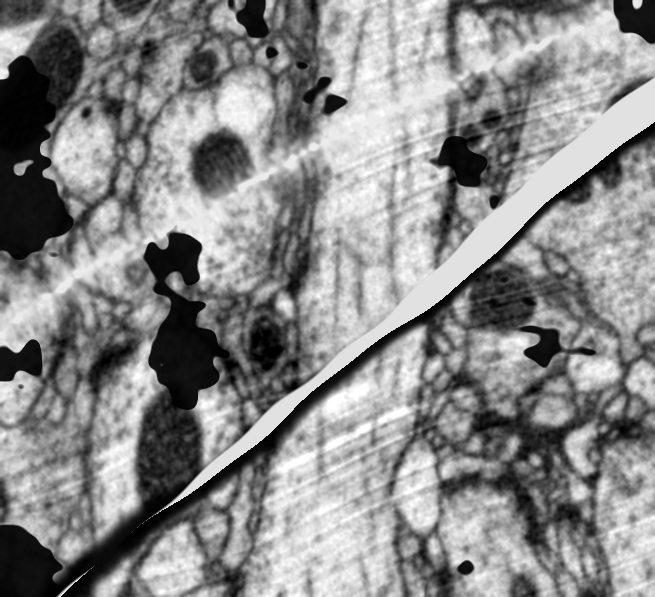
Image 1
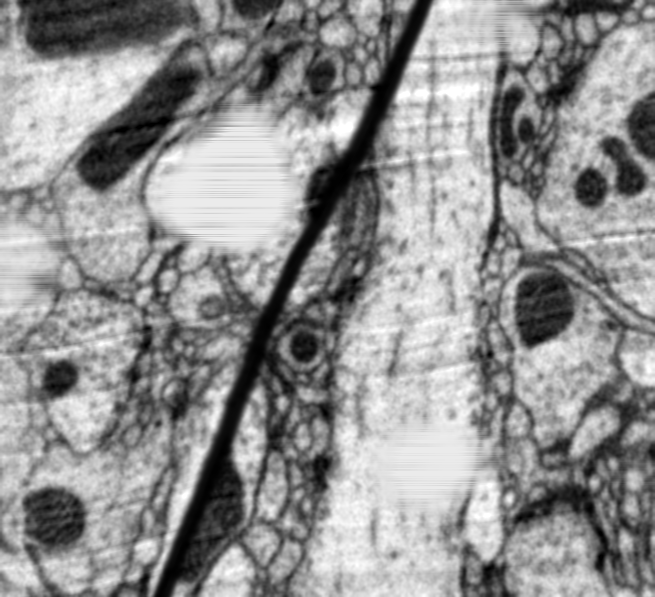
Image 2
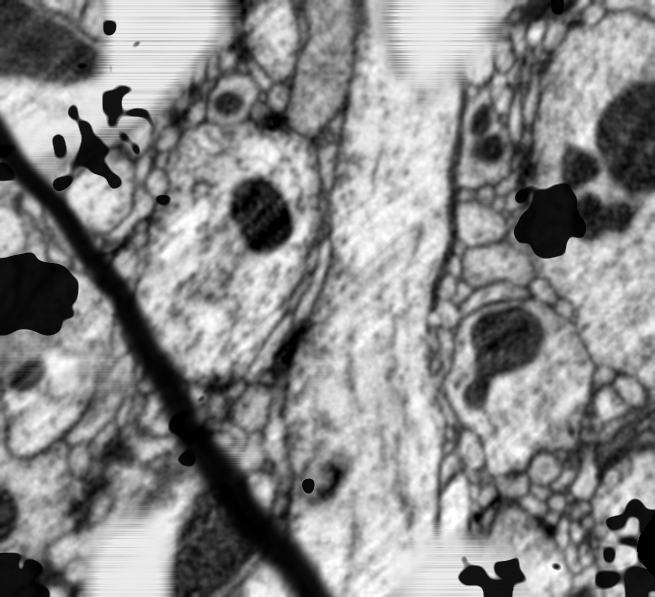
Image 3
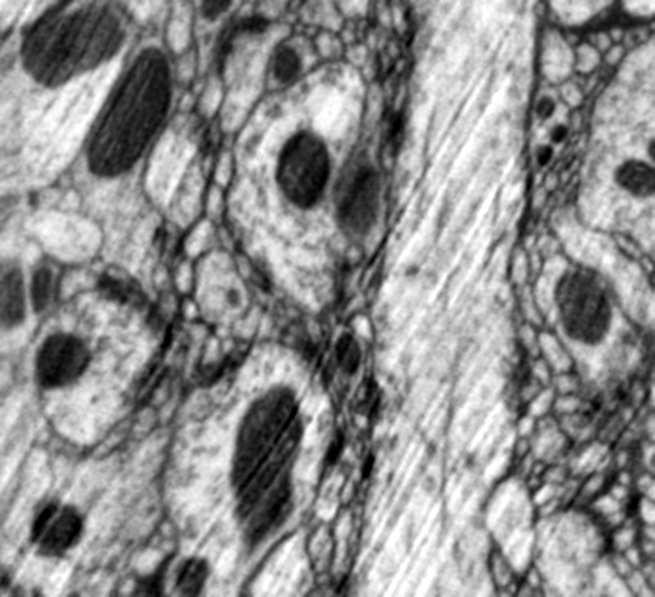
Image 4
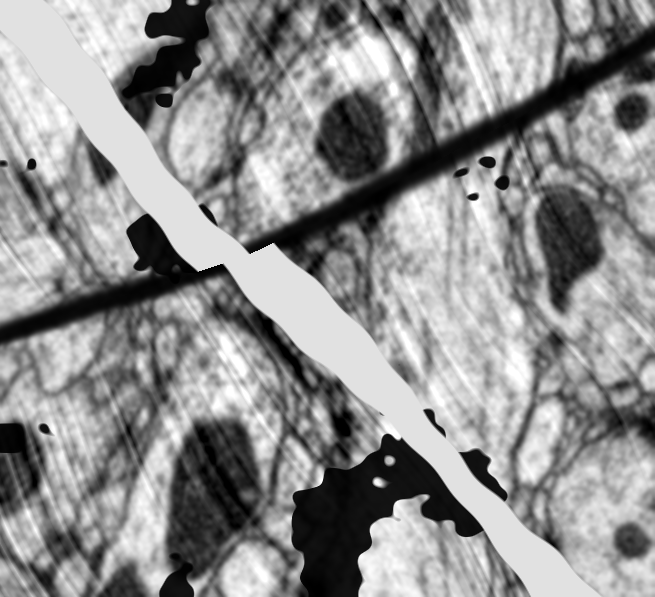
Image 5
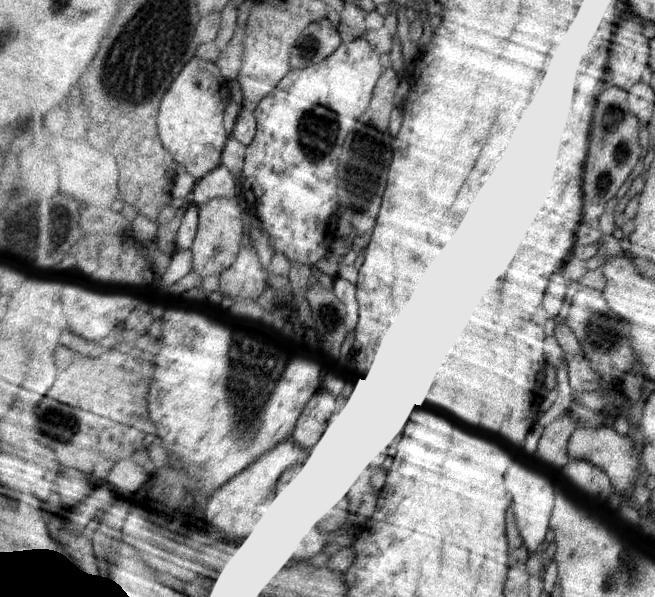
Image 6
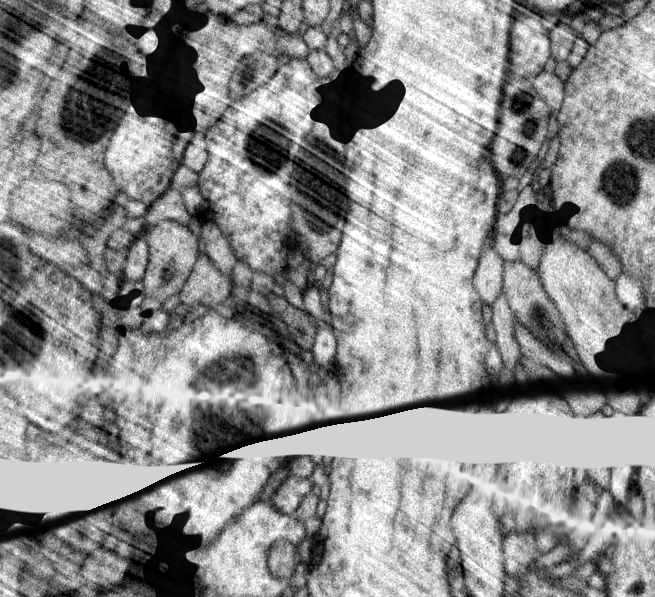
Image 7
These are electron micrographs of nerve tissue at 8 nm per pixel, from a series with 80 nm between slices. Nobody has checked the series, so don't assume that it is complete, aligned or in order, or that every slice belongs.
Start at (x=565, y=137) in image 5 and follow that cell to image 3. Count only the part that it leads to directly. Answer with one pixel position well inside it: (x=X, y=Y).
(x=480, y=226)

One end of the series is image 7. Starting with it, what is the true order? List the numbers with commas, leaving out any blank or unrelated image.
7, 6, 4, 1, 2, 5, 3

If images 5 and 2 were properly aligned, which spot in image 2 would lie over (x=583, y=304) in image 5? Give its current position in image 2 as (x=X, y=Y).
(x=541, y=366)

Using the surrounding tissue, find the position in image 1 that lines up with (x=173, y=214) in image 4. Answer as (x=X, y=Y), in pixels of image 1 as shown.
(x=73, y=190)

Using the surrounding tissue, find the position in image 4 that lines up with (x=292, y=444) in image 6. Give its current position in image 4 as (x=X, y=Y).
(x=311, y=513)

